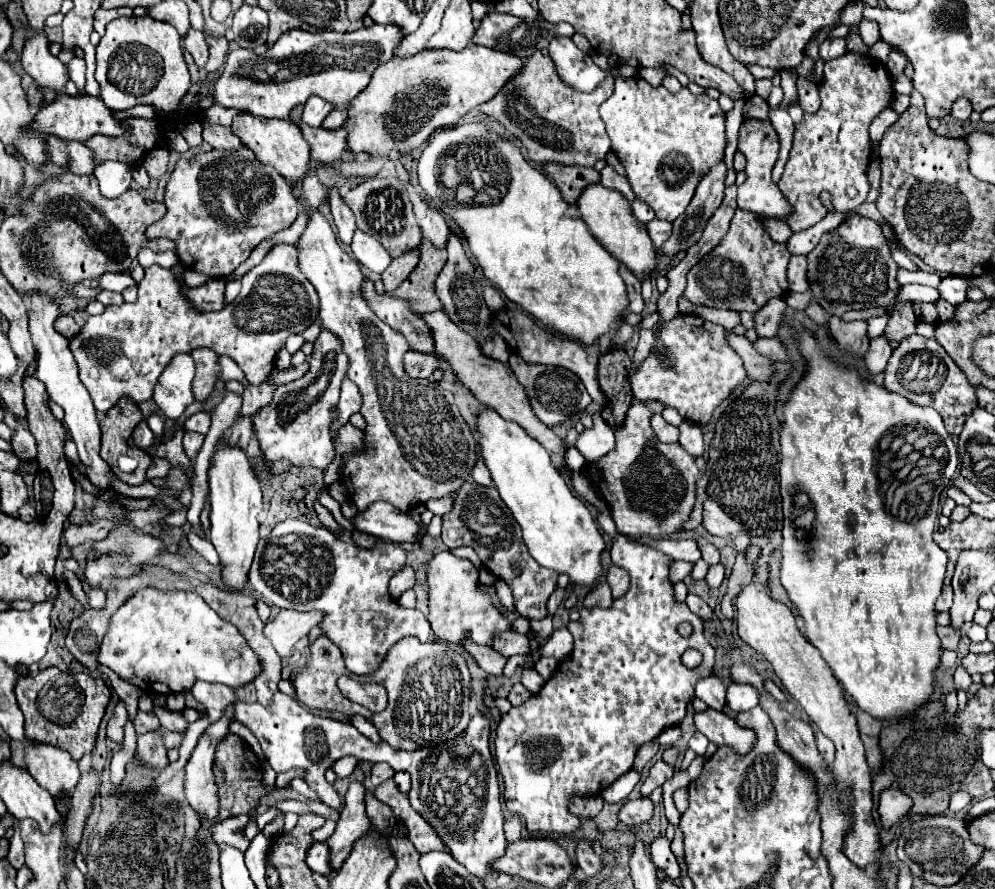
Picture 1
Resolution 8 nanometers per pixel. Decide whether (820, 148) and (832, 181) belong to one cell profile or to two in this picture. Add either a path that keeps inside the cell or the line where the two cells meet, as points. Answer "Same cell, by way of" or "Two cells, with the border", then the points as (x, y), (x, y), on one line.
Same cell, by way of (831, 164), (839, 173)

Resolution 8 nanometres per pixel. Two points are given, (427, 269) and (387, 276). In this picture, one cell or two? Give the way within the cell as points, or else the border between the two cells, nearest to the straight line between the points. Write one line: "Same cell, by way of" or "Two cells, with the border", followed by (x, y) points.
Two cells, with the border (391, 293), (408, 278), (412, 270), (418, 265), (419, 249)

